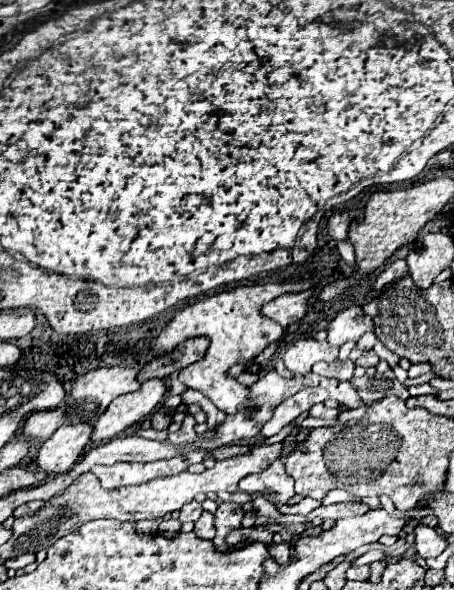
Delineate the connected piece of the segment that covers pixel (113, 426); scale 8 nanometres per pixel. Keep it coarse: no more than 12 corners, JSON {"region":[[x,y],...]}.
{"region":[[146,380],[118,396],[94,424],[92,442],[112,440],[158,408],[168,384]]}

